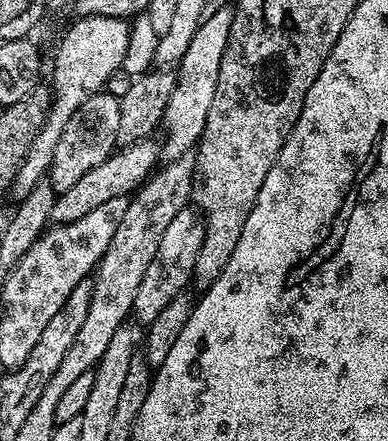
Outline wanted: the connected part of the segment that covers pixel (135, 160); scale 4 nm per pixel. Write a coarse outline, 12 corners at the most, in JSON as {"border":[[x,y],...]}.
{"border":[[153,137],[114,153],[55,197],[51,223],[133,195],[159,165]]}

